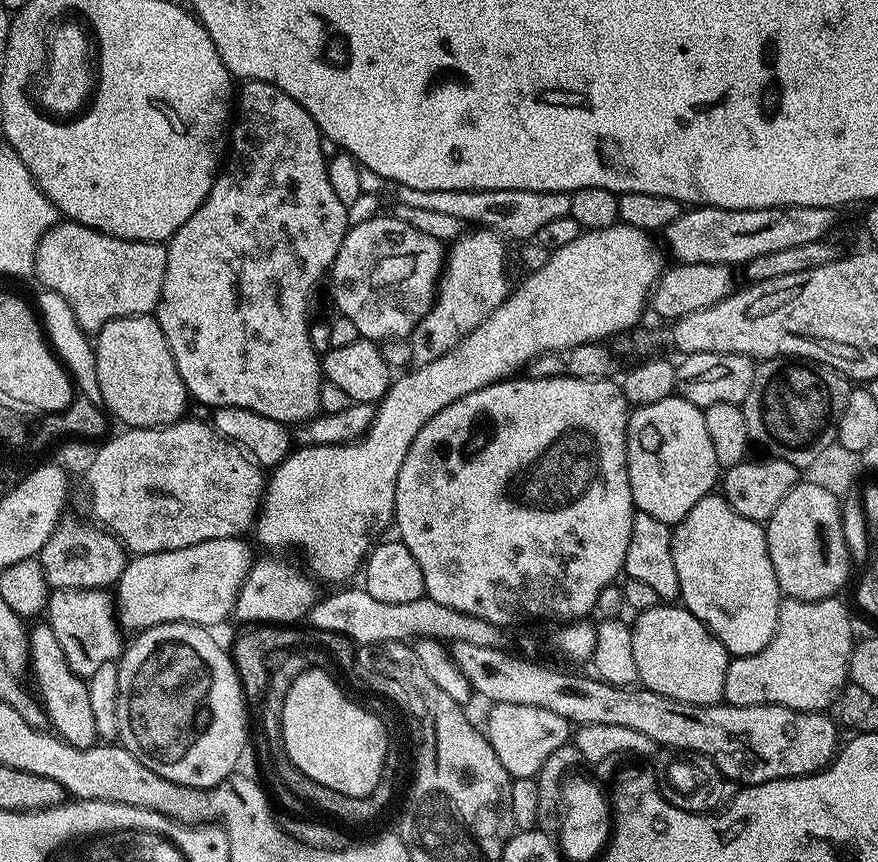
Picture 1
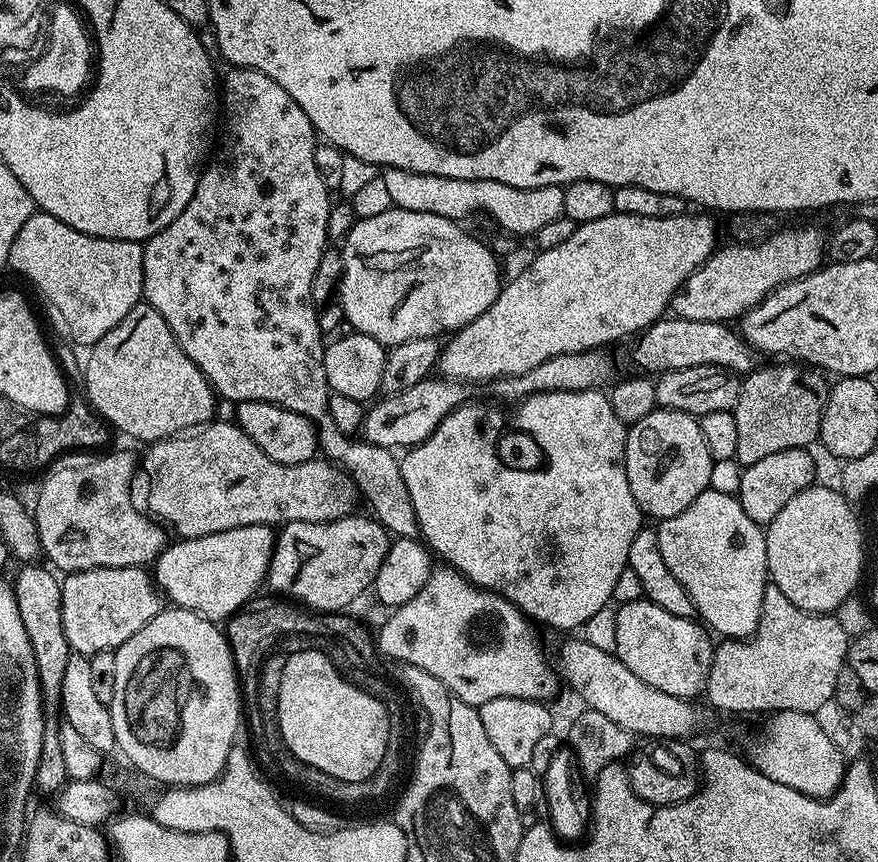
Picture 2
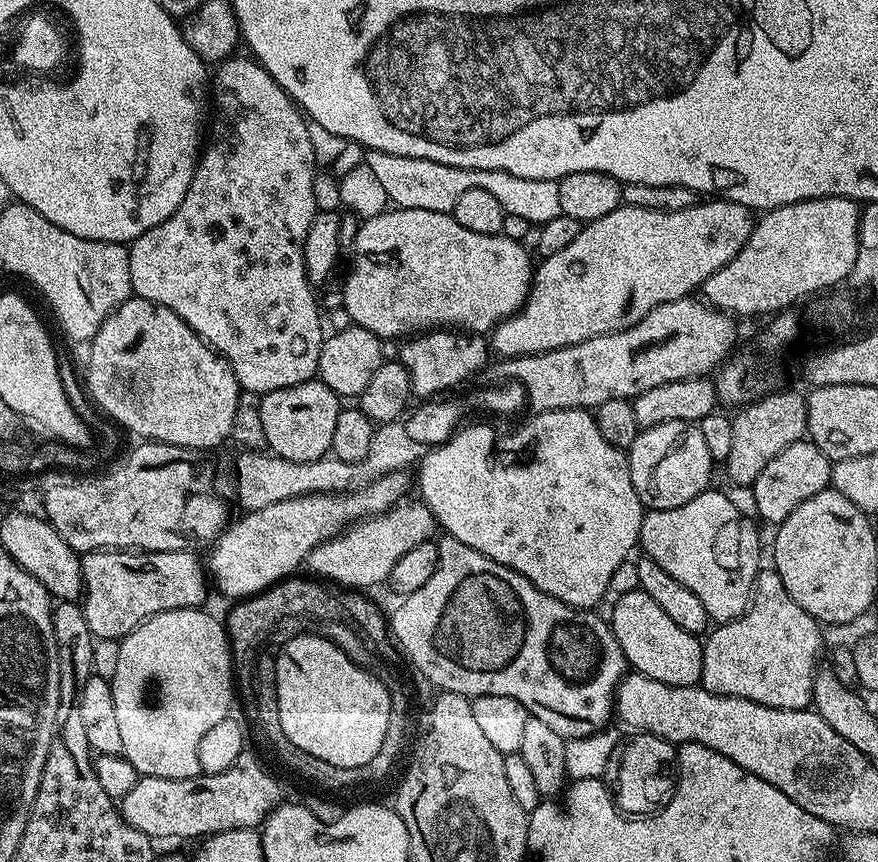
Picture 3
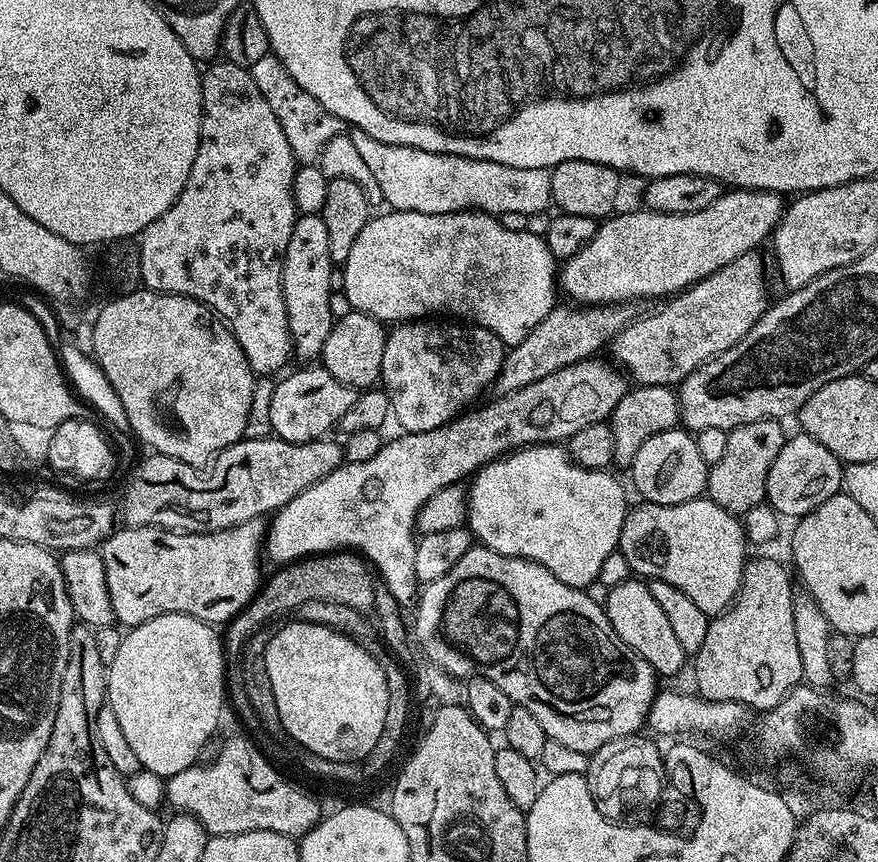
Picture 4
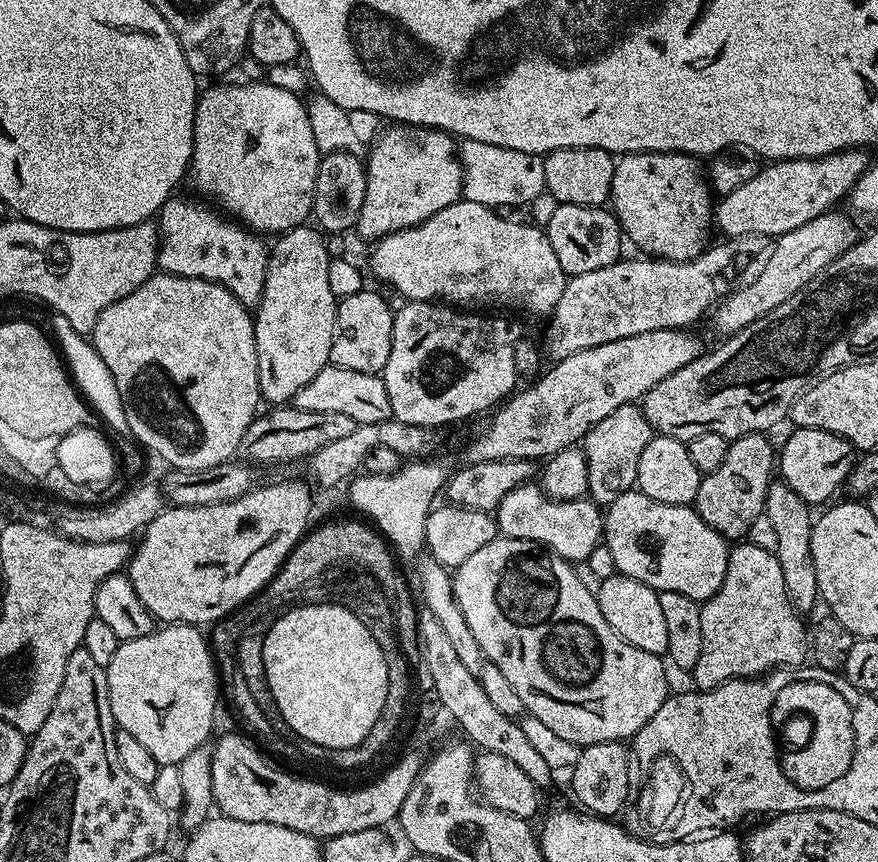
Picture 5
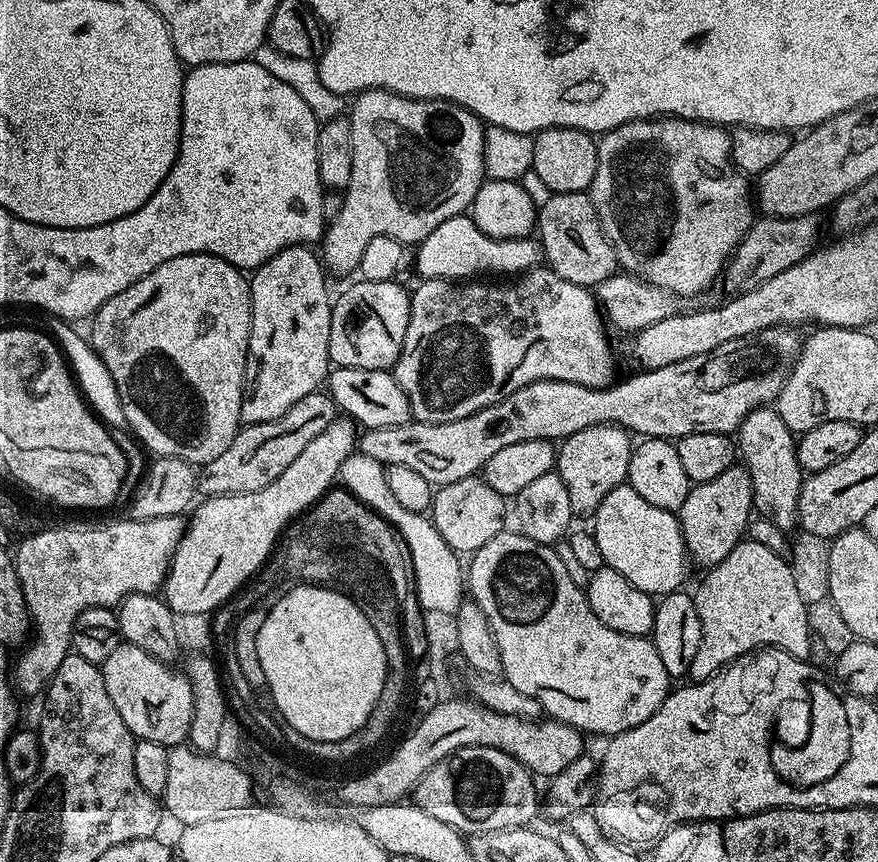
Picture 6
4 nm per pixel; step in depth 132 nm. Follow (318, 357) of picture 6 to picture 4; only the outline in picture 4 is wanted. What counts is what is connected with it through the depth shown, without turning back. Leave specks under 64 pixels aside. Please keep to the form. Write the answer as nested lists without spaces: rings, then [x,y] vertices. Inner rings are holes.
[[[318,214],[297,215],[290,242],[286,242],[286,250],[280,262],[282,294],[297,361],[315,361],[324,349],[324,343],[332,329],[334,319],[329,305],[332,294],[329,275],[332,267],[334,265],[330,258],[330,237],[326,234],[326,222],[322,222]]]

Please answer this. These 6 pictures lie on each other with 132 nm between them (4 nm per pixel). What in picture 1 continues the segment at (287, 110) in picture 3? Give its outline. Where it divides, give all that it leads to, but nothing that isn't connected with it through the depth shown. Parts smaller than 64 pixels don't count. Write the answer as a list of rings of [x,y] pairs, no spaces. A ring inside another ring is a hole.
[[[250,80],[241,83],[238,88],[238,111],[234,120],[240,125],[230,132],[230,156],[236,161],[225,167],[217,175],[212,184],[210,194],[178,226],[178,230],[167,241],[168,261],[166,262],[166,278],[162,282],[162,294],[155,310],[155,317],[162,326],[162,334],[166,334],[166,342],[170,354],[174,358],[174,366],[178,366],[178,374],[182,374],[182,382],[186,386],[189,397],[200,404],[209,404],[209,409],[238,406],[242,410],[254,410],[254,414],[263,414],[266,418],[274,418],[274,422],[282,422],[289,426],[305,423],[320,412],[320,385],[322,383],[322,360],[310,342],[308,327],[308,295],[312,287],[320,280],[320,275],[327,273],[332,267],[334,258],[342,246],[342,238],[350,227],[348,222],[348,206],[343,205],[334,194],[327,177],[328,160],[324,148],[320,145],[322,133],[320,127],[310,118],[308,111],[290,94],[286,94],[277,84]]]

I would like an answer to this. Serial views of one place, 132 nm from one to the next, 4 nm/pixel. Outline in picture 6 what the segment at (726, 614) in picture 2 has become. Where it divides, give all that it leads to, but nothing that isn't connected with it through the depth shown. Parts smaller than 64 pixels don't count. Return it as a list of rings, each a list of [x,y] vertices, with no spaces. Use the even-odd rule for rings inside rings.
[[[625,482],[602,498],[591,524],[590,531],[598,542],[598,550],[602,550],[605,565],[618,570],[638,590],[659,598],[685,587],[690,564],[677,513],[646,502],[638,490]]]

